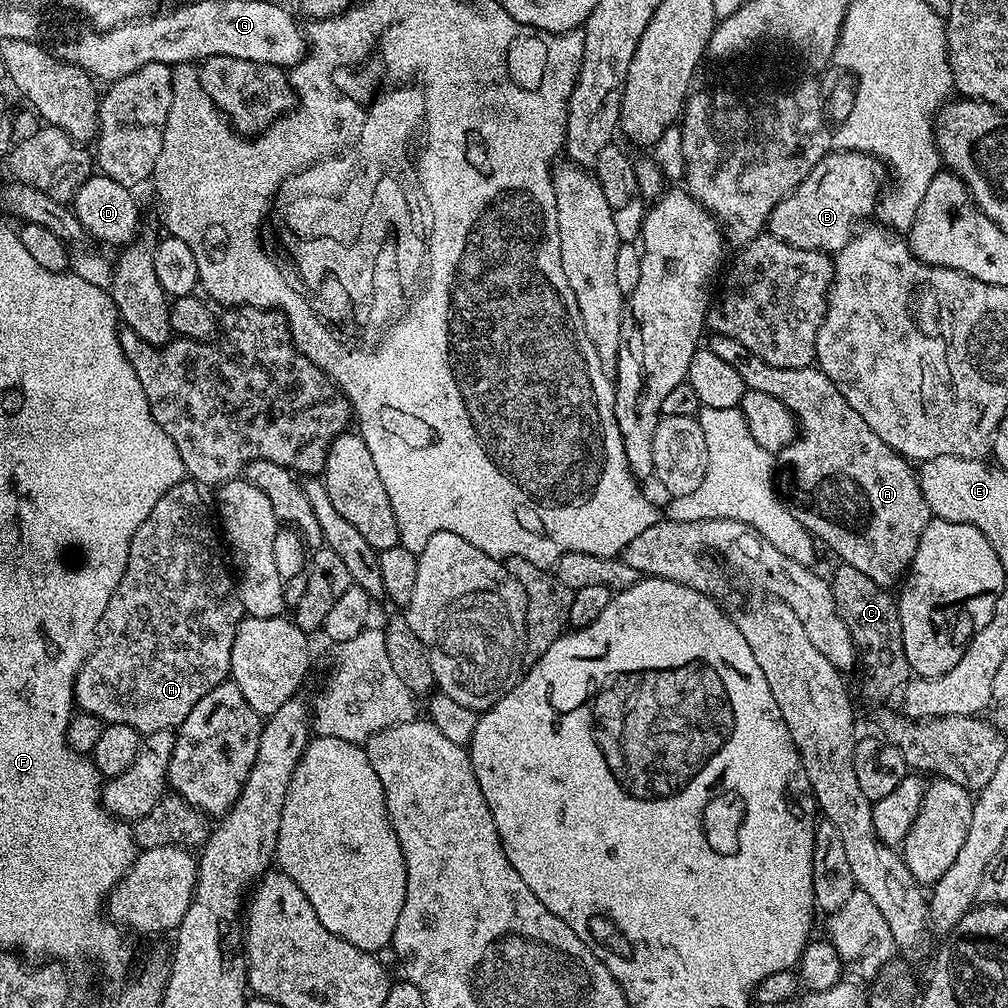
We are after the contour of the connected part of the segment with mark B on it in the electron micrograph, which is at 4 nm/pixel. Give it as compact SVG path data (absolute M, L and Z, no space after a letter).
M829 151L827 156L810 170L810 174L786 198L774 206L766 228L795 248L807 252L835 254L852 240L856 220L873 215L872 167L878 164L877 157L866 152Z

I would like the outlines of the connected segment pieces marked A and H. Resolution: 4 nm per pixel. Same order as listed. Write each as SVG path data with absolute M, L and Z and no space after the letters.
M723 334L711 338L712 352L742 374L747 391L778 398L778 402L785 404L796 418L796 439L778 453L778 488L794 518L798 518L801 526L811 532L821 545L824 543L834 555L840 556L836 558L854 566L854 570L862 570L866 578L885 586L892 586L896 579L899 581L911 569L918 542L922 542L922 530L926 530L934 518L928 500L922 494L917 469L900 453L886 446L886 442L882 442L870 426L866 426L862 414L858 414L858 410L842 398L838 386L826 378L819 366L775 368L770 366L770 362L758 358L758 354L746 350L746 346L734 338Z
M181 482L170 490L166 490L166 494L162 494L162 498L158 498L154 510L150 510L146 522L142 522L142 526L138 526L138 530L132 535L126 570L122 574L110 602L106 602L106 610L102 610L102 618L96 627L96 643L92 646L92 654L86 658L86 662L76 675L75 707L80 712L88 712L89 715L96 716L104 724L125 724L141 734L167 728L175 729L186 718L186 714L190 714L193 706L202 702L202 698L206 698L206 694L210 694L210 690L214 690L214 686L229 679L231 647L234 646L236 628L245 618L246 613L244 607L240 605L240 596L236 593L237 581L230 571L217 521L210 511L209 501L207 504L200 492L203 492L201 485L195 482Z

